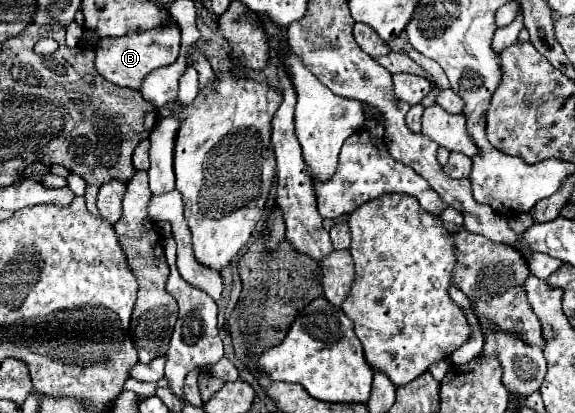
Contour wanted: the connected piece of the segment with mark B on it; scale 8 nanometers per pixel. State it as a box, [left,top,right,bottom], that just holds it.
[94,24,180,90]

